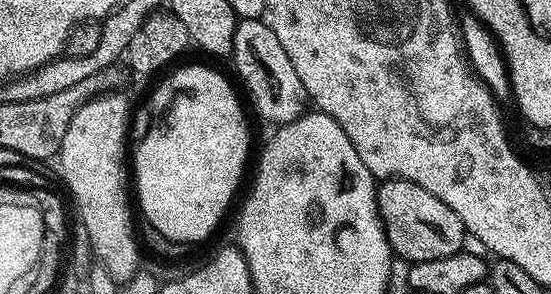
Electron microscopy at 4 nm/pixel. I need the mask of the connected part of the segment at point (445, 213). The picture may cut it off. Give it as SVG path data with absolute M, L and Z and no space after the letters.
M405 179L383 180L376 193L376 208L384 222L384 232L392 246L393 256L400 258L401 255L413 264L450 257L461 251L465 229L458 213L454 213L446 201L438 201L434 193L422 189L422 185Z

